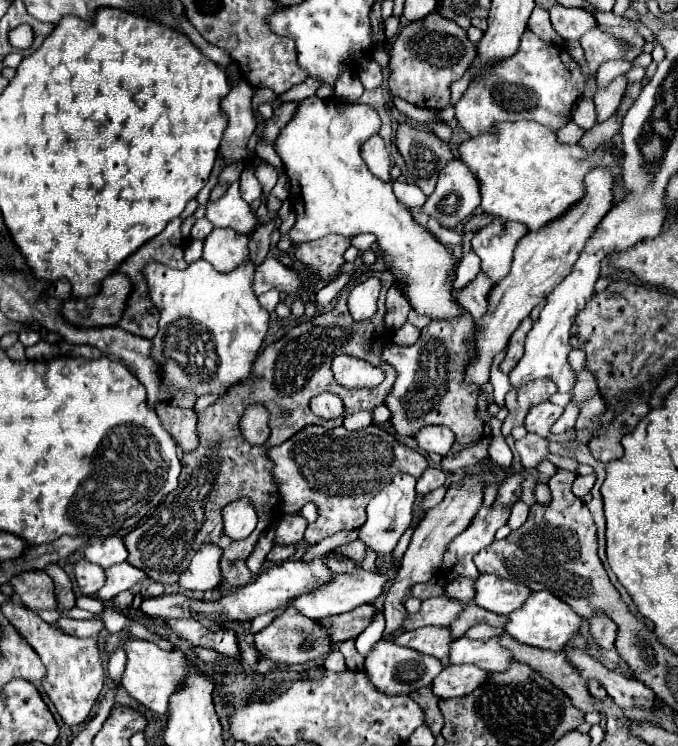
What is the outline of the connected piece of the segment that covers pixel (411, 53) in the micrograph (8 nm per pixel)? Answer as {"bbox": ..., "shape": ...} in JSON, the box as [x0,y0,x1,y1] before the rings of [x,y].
{"bbox":[388,12,476,110],"shape":[[[438,12],[428,14],[424,20],[406,24],[392,44],[392,74],[388,80],[392,96],[404,98],[406,102],[428,110],[450,106],[450,86],[452,82],[462,78],[466,68],[474,60],[474,48],[476,46],[468,40],[466,30],[452,20],[442,18]]]}

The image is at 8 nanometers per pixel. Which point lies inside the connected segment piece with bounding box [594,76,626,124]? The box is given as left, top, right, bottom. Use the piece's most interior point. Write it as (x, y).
(606, 101)

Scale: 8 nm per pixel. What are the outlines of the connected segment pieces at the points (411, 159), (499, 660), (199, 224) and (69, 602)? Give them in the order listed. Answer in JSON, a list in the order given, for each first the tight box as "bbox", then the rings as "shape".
[{"bbox":[396,124,454,196],"shape":[[[400,124],[396,146],[406,160],[414,184],[426,196],[430,196],[434,192],[440,170],[454,158],[448,144],[444,144],[442,140],[428,132],[416,130],[408,124]]]},{"bbox":[446,636,512,672],"shape":[[[466,636],[450,642],[450,654],[446,664],[474,664],[486,672],[502,672],[512,664],[512,656],[500,648],[498,636],[490,640],[470,640]]]},{"bbox":[191,218,212,240],"shape":[[[198,218],[196,222],[194,222],[194,226],[191,229],[191,237],[194,239],[204,240],[206,236],[208,236],[208,232],[212,232],[212,222],[210,220],[206,220],[206,218]]]},{"bbox":[46,564,76,610],"shape":[[[50,564],[46,568],[48,576],[54,580],[54,596],[56,596],[56,608],[58,610],[72,610],[76,606],[76,596],[74,596],[74,590],[72,590],[72,582],[70,578],[66,576],[66,572],[56,566],[56,564]]]}]

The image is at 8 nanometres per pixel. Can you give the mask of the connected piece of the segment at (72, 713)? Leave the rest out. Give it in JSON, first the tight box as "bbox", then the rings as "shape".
{"bbox":[2,602,104,726],"shape":[[[14,602],[2,604],[2,612],[8,618],[8,622],[24,636],[24,640],[38,652],[40,660],[48,668],[48,676],[42,680],[42,686],[52,704],[56,706],[62,722],[68,726],[76,726],[88,720],[92,706],[96,704],[102,692],[102,680],[104,680],[102,648],[98,644],[98,638],[68,636],[58,626],[44,622],[36,612],[26,610]]]}

